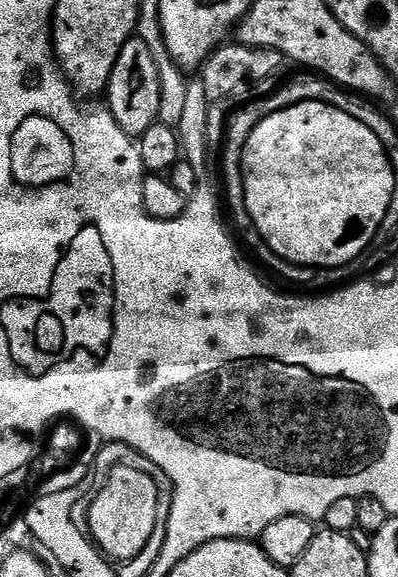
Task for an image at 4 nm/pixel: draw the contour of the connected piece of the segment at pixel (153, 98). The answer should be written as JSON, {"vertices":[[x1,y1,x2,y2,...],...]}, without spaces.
{"vertices":[[132,37,121,49,113,65,113,73,107,82,106,106,111,115,121,125,126,135,138,137,159,122,158,109,161,107,161,76,157,64,149,51,149,46,138,37]]}

